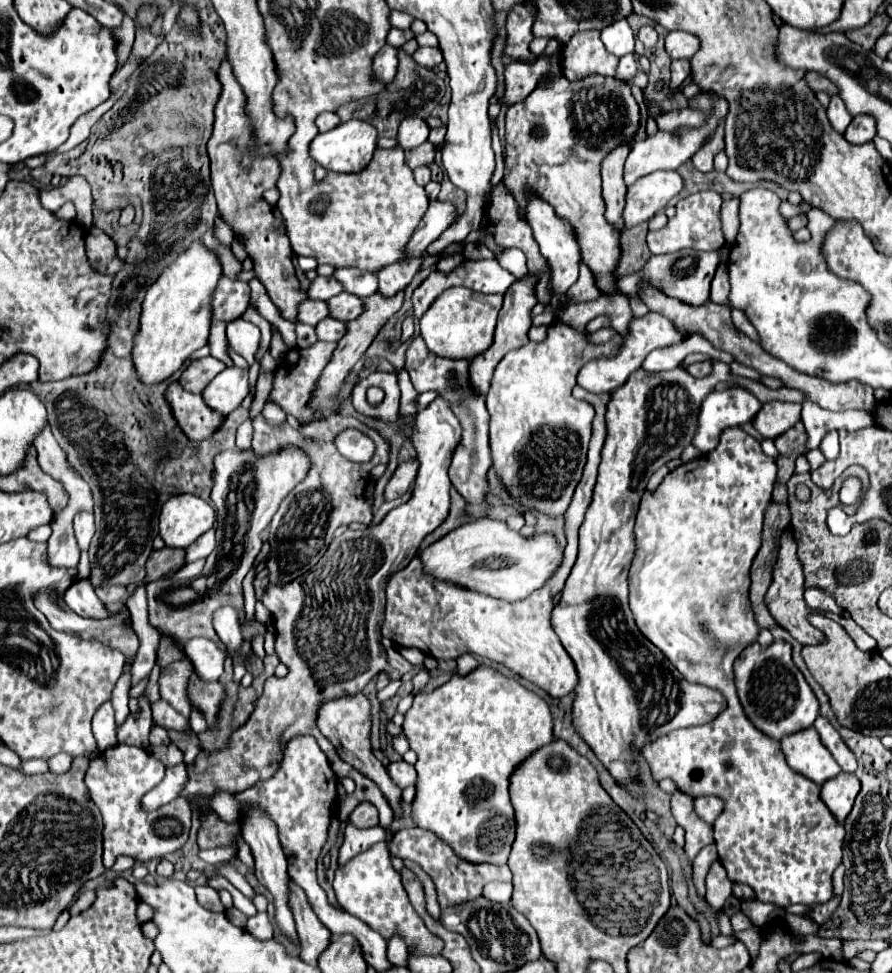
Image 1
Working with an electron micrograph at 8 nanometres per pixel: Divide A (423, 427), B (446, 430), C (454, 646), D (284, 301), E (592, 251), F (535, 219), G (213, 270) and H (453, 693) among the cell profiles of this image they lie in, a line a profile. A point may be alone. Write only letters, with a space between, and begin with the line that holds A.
A B
C
D
E
F
G
H

